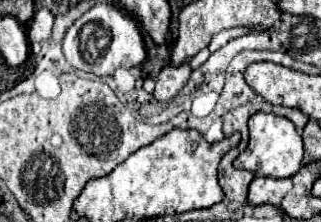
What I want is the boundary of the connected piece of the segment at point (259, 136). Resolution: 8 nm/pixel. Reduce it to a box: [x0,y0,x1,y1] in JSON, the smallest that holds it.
[232,113,302,179]

